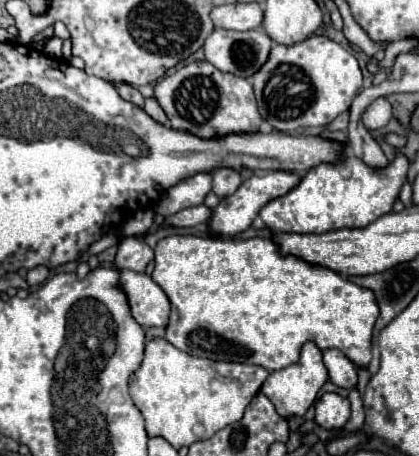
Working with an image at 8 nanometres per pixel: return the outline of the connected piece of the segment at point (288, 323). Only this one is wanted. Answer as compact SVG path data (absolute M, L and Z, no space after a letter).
M168 236L154 248L154 282L166 292L172 304L166 340L178 350L194 356L226 362L264 366L268 372L282 370L300 358L304 342L312 340L320 350L338 348L356 366L368 368L372 360L372 328L380 314L370 288L360 288L330 268L310 264L292 254L282 254L278 244L266 238L200 238Z

